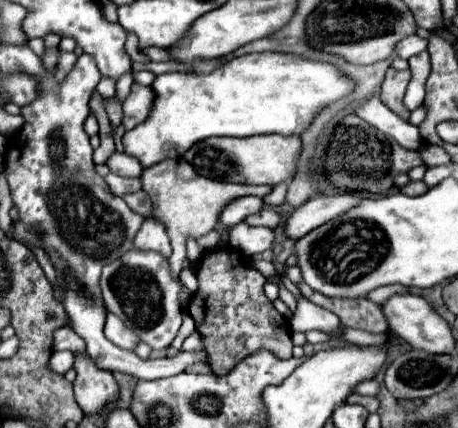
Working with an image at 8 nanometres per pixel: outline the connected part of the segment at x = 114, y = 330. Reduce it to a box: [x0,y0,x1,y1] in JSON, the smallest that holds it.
[104,313,138,349]

